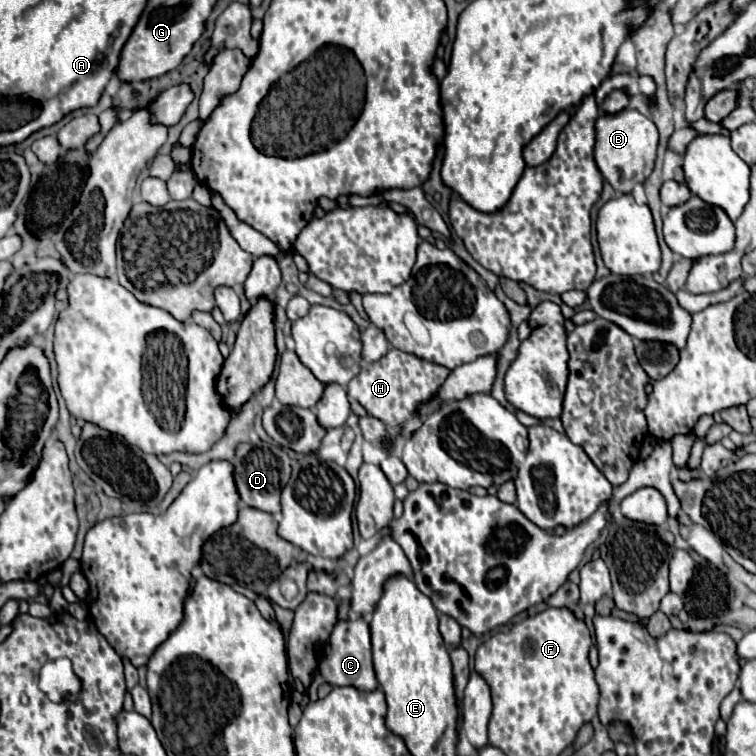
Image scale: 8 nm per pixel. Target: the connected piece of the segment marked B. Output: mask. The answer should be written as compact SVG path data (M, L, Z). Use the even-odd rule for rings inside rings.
M622 109L614 115L600 115L596 119L596 145L594 159L604 179L616 189L616 193L630 193L636 183L644 183L654 169L658 147L658 131L652 119L636 109Z

